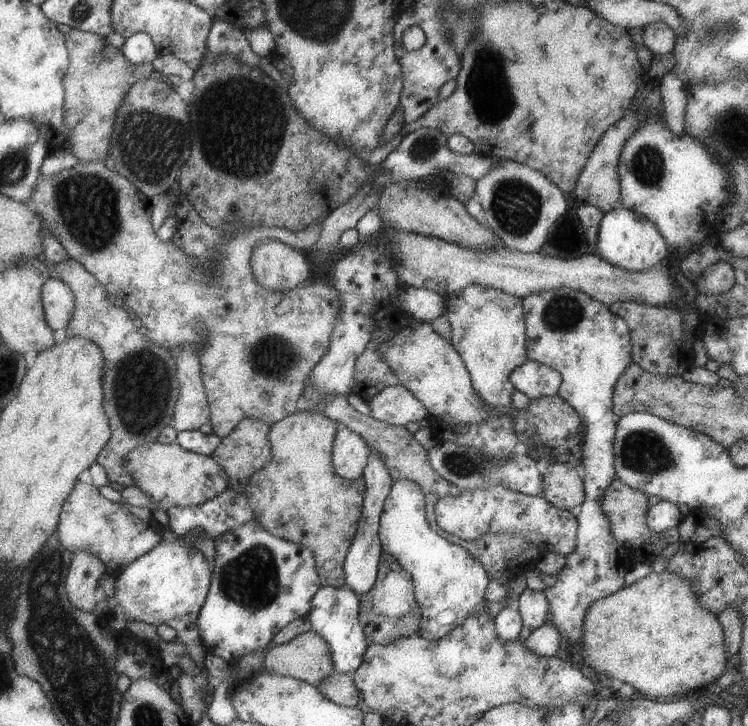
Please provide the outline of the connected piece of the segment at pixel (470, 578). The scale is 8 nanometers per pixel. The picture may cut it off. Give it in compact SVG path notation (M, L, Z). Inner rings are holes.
M405 479L392 481L378 520L378 537L382 552L392 556L412 576L414 596L422 609L419 633L428 641L432 641L441 639L459 626L463 619L478 615L479 611L487 608L489 602L485 598L485 590L489 579L478 558L471 556L471 553L460 545L447 542L429 527L424 516L422 493L417 483Z

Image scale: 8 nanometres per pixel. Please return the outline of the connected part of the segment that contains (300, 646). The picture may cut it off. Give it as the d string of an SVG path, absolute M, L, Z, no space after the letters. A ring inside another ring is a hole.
M313 630L295 636L288 643L269 648L263 653L263 657L263 671L277 676L290 676L314 686L334 671L329 645Z

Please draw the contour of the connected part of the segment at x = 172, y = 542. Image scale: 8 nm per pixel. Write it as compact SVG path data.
M166 535L165 539L161 539L155 546L135 559L133 563L129 563L126 567L115 573L117 576L114 580L114 593L112 595L112 606L109 608L111 614L111 622L109 626L113 630L126 630L125 620L129 618L145 622L145 624L164 624L173 627L176 630L177 642L181 642L187 650L189 658L194 662L196 667L201 671L205 671L202 666L202 660L205 656L205 646L200 639L197 630L198 612L205 602L207 591L209 590L210 576L213 574L212 564L205 560L205 557L194 547L183 544L181 536Z

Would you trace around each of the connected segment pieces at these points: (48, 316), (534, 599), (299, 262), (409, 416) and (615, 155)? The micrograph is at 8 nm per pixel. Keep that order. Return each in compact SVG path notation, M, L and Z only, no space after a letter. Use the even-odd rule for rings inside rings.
M47 279L41 288L46 323L52 329L66 328L74 312L74 295L62 280Z
M525 587L519 594L515 607L519 611L522 625L534 629L548 620L548 602L542 591Z
M276 241L259 242L250 255L254 279L271 291L286 291L311 277L308 253Z
M403 385L383 387L368 402L369 416L385 424L399 426L428 416L425 406Z
M631 110L628 112L606 130L603 140L599 140L599 148L595 148L595 152L591 152L589 159L586 160L586 166L583 167L581 174L577 177L577 184L568 197L571 207L575 208L580 204L588 204L598 208L604 214L608 210L620 206L621 192L617 176L619 152L621 152L631 132L639 126L639 122L645 114L641 110L637 114Z

